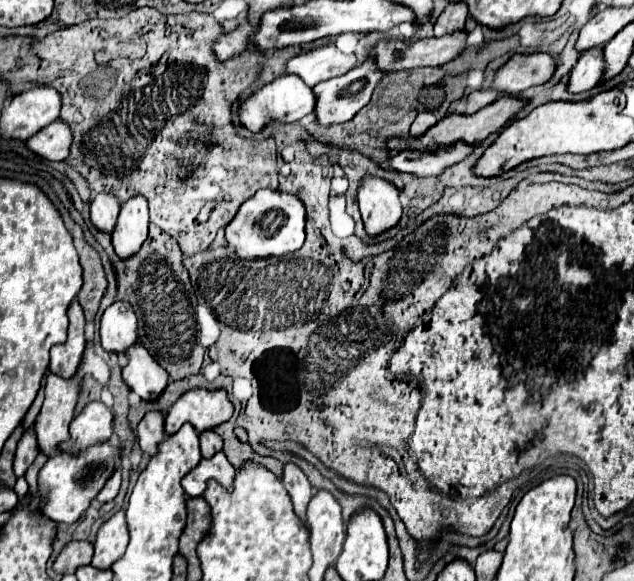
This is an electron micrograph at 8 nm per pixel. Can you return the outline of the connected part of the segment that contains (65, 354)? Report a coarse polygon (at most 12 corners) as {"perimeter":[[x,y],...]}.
{"perimeter":[[70,304],[68,340],[50,350],[50,372],[72,378],[86,346],[84,312]]}

